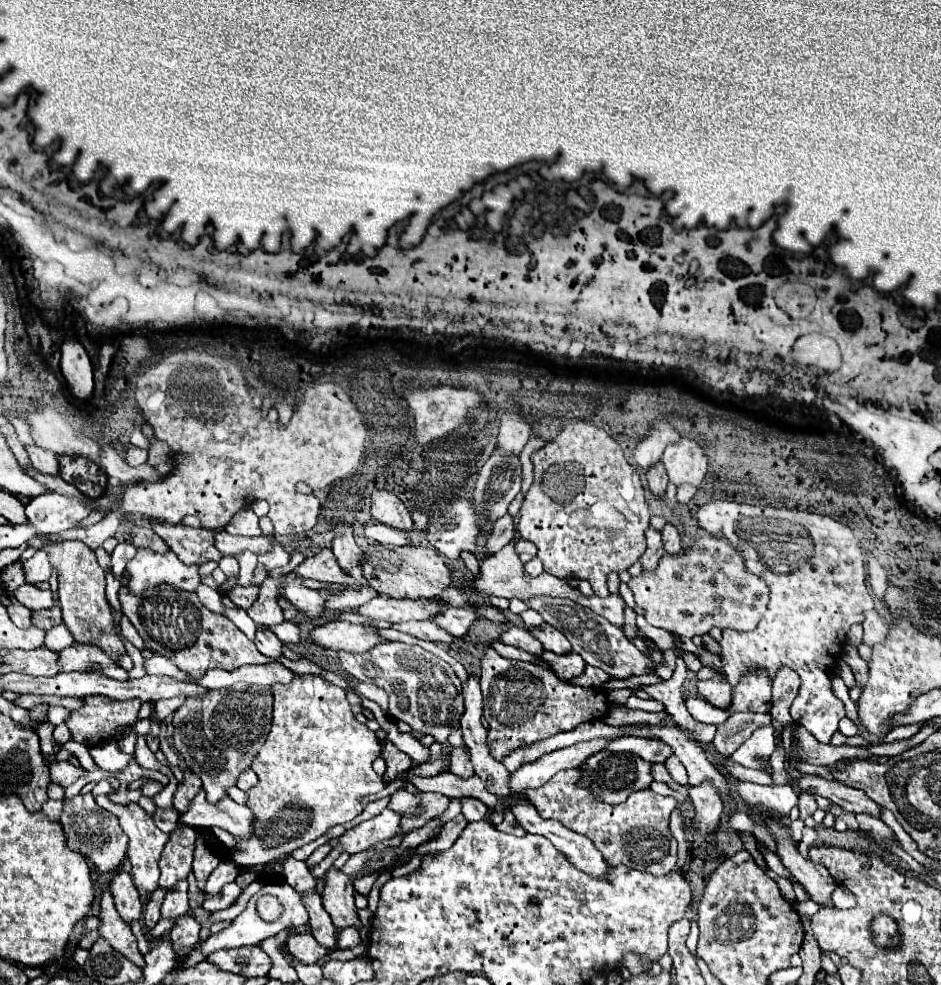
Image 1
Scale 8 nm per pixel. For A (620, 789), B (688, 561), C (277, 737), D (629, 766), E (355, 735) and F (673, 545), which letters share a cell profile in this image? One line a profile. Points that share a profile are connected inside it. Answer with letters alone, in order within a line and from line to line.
A D
B
C E
F

